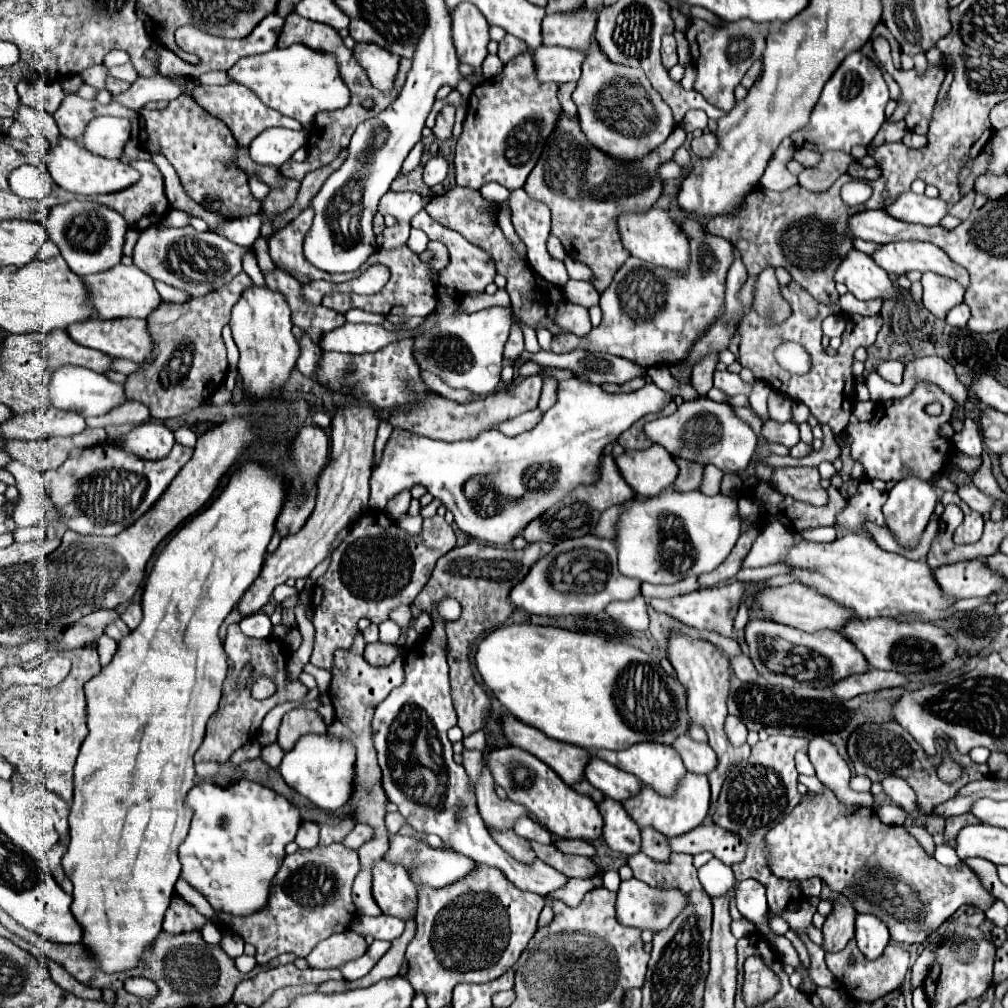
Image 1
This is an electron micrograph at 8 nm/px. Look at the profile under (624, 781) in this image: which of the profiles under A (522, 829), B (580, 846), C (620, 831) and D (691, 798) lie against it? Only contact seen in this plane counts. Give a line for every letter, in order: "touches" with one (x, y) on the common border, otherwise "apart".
A: apart
B: apart
C: touches (613, 799)
D: touches (632, 795)

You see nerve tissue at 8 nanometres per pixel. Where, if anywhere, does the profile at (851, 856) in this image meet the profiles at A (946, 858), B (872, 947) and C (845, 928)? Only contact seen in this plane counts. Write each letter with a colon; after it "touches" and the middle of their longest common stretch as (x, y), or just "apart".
A: touches (943, 863)
B: touches (879, 920)
C: touches (849, 900)

